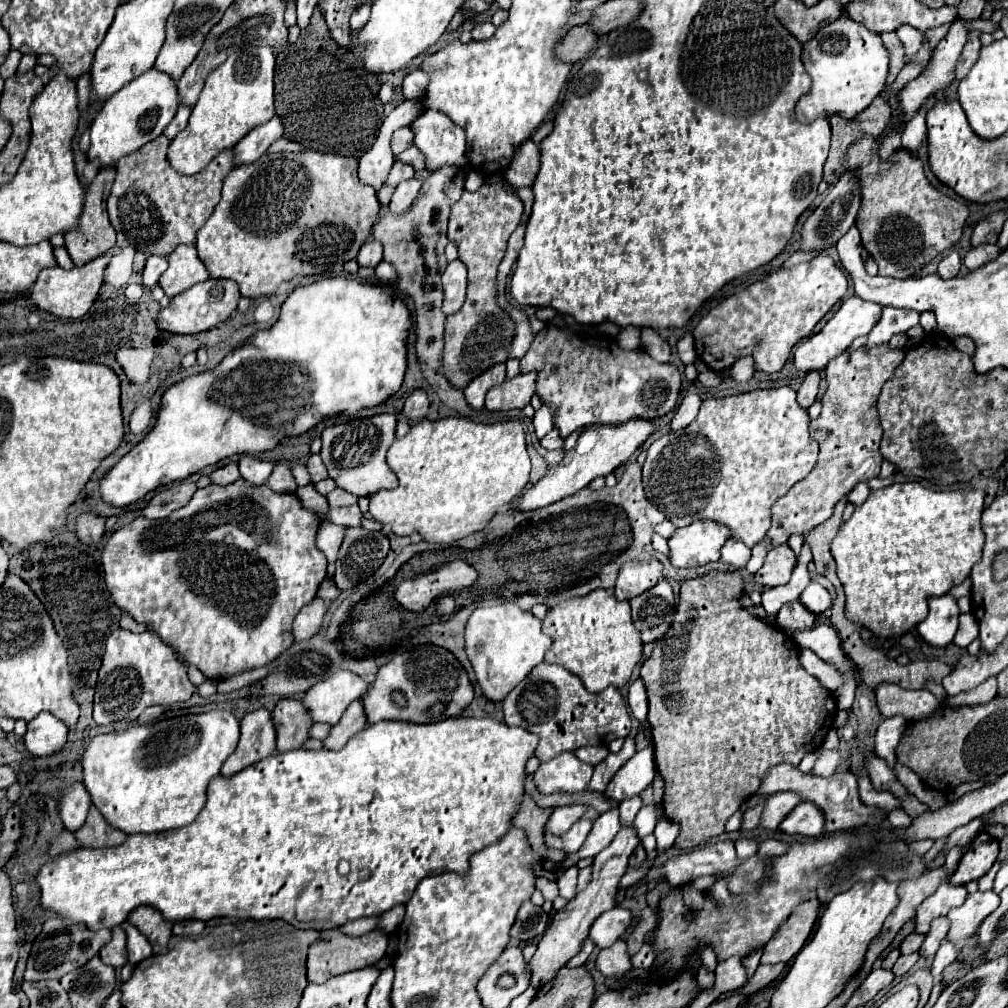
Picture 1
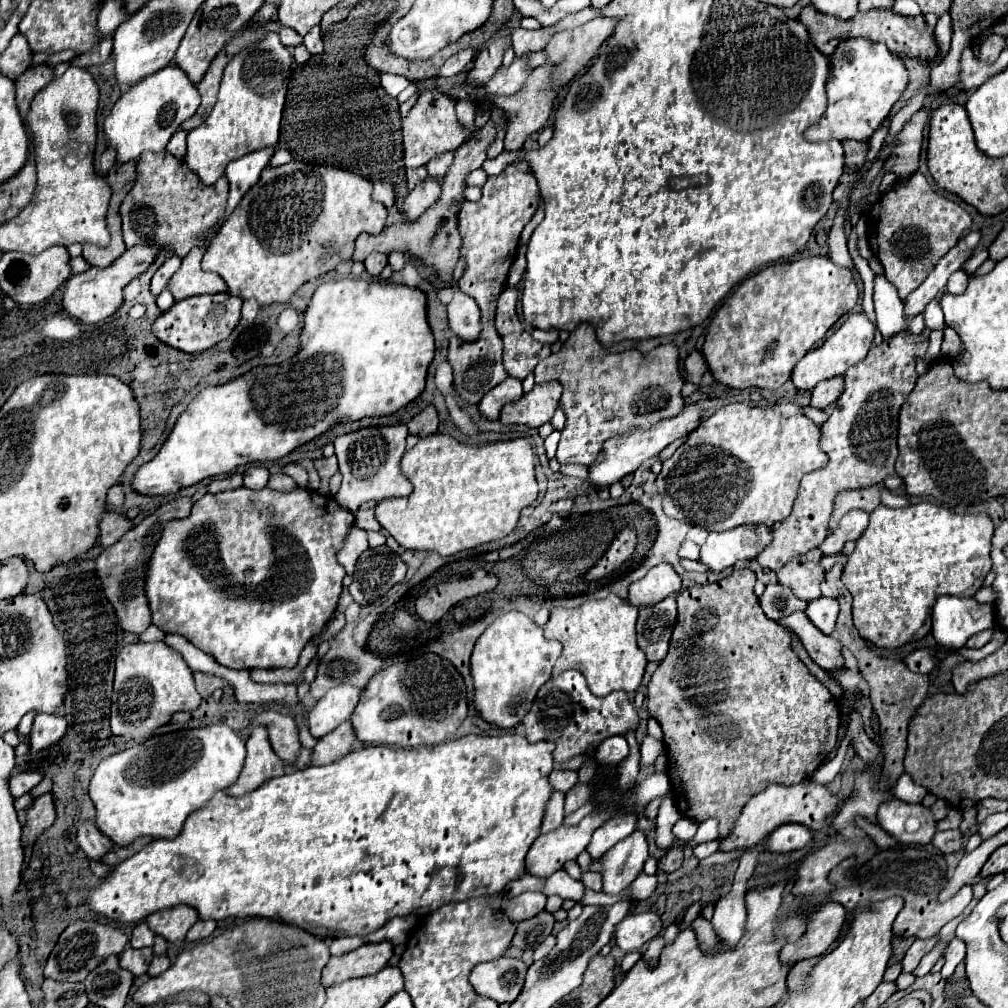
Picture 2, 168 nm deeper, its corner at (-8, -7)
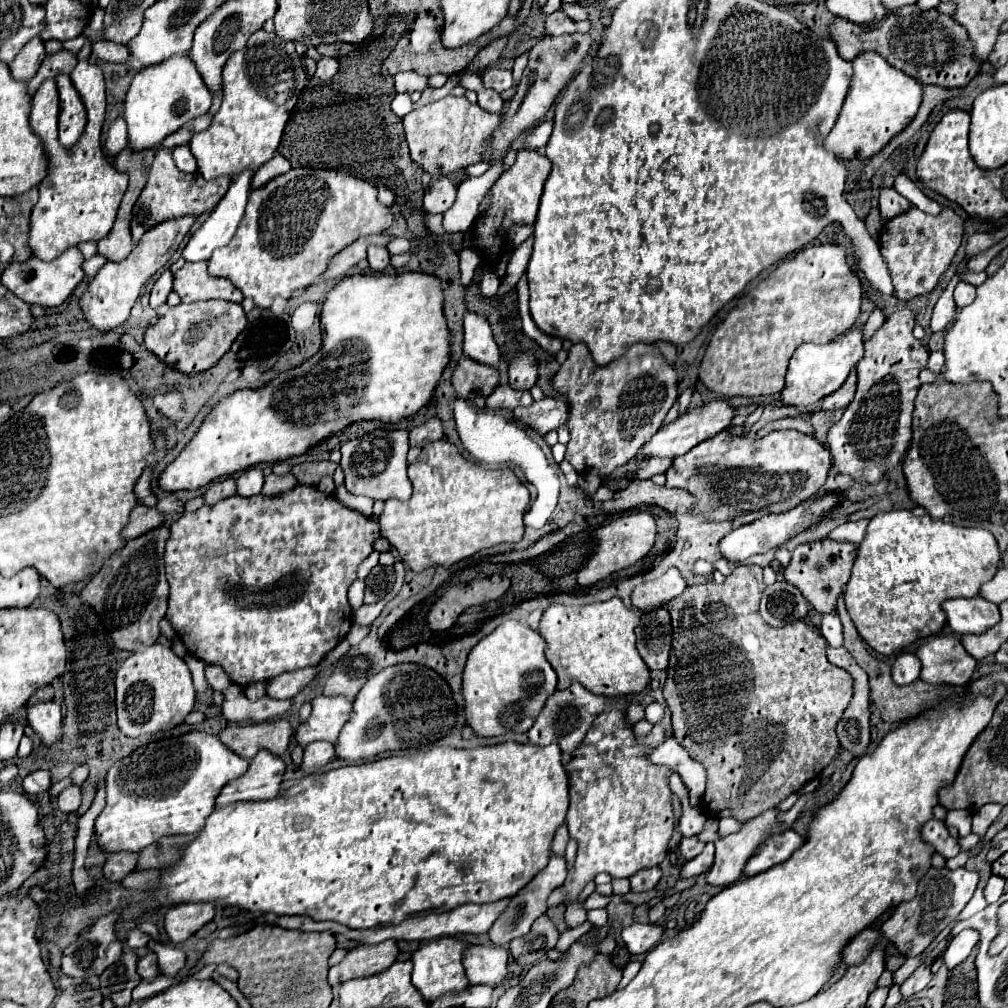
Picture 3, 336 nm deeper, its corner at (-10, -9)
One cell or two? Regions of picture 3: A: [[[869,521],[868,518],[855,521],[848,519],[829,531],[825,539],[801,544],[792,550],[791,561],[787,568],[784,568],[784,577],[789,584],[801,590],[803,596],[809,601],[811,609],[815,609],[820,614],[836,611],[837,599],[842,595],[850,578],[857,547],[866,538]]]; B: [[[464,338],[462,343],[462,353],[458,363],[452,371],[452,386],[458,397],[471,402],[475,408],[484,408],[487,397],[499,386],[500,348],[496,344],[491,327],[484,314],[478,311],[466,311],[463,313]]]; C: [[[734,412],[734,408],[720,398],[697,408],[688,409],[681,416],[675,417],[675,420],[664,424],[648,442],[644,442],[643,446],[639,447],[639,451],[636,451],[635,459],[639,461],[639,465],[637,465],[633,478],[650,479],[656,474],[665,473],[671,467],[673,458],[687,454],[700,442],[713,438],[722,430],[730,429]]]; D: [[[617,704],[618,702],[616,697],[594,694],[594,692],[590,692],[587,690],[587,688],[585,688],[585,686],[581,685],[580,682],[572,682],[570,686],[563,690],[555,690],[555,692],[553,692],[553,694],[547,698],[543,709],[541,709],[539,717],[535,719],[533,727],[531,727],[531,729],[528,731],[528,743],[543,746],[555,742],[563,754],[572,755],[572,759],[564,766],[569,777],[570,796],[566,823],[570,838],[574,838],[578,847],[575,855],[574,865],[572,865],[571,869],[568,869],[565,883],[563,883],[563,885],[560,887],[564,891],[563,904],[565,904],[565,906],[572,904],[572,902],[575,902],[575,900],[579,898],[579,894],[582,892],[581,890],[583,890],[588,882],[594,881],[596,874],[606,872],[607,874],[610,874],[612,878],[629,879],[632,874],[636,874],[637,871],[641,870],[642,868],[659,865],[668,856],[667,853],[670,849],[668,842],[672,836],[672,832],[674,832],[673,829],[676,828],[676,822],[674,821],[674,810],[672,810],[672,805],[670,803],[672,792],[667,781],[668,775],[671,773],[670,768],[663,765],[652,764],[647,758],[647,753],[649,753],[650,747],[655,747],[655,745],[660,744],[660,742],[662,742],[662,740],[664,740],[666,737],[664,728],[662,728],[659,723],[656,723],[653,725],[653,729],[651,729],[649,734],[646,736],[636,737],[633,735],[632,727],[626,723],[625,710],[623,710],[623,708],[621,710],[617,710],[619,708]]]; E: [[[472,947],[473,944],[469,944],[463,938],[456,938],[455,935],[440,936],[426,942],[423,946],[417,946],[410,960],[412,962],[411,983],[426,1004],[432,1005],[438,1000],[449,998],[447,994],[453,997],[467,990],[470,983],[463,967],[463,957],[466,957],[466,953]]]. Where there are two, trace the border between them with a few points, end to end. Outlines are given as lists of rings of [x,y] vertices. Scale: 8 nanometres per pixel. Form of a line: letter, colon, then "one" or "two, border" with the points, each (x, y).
A: two, border (826, 538), (847, 542), (856, 547)
B: two, border (463, 354), (492, 365), (496, 369)
C: two, border (672, 458), (651, 457), (639, 464)
D: two, border (616, 706), (608, 708), (592, 722), (592, 725), (572, 752), (572, 755)
E: one

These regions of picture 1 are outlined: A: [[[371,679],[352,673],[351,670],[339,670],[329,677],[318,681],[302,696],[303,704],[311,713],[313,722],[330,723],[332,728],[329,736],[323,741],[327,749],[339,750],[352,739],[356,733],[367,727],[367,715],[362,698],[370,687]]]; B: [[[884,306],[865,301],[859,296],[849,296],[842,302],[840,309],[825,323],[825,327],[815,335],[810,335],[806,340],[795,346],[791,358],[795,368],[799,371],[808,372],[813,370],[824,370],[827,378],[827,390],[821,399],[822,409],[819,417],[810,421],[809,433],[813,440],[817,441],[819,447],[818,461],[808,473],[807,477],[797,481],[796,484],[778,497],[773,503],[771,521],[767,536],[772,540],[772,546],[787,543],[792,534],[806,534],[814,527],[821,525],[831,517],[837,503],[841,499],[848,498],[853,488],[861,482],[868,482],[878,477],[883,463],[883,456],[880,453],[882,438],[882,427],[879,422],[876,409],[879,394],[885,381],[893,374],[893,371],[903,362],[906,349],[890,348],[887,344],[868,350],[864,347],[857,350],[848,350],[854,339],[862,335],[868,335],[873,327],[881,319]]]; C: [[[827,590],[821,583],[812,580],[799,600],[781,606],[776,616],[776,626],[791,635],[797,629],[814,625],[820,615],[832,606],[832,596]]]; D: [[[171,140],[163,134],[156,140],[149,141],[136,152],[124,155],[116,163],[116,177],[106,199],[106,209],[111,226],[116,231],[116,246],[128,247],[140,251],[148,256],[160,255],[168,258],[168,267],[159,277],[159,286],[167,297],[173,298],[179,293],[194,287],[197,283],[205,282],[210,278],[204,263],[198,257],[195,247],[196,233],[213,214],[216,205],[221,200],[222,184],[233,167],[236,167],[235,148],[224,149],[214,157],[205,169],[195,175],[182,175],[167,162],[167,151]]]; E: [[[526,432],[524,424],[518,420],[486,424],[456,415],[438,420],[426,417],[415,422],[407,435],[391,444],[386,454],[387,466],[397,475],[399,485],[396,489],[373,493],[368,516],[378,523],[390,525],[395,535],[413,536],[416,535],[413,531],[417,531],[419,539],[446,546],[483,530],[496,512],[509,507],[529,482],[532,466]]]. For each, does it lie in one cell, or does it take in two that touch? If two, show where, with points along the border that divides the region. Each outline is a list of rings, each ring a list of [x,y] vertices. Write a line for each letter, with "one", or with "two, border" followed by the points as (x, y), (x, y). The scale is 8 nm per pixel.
A: two, border (361, 700), (355, 700), (332, 726)
B: two, border (847, 350), (835, 356), (824, 367), (824, 370)
C: two, border (797, 600), (807, 609), (817, 618)
D: two, border (193, 244), (179, 244), (168, 257)
E: one

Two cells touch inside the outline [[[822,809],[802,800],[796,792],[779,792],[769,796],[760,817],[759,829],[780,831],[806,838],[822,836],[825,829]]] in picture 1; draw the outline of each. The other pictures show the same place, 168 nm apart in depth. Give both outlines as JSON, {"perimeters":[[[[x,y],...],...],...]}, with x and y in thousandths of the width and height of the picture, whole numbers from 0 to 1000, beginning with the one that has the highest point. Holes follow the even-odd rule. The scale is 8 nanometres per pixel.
{"perimeters":[[[[773,786],[763,790],[754,811],[753,822],[765,825],[772,822],[781,808],[795,796],[796,790],[790,786]]],[[[796,794],[786,803],[773,818],[773,823],[783,828],[796,828],[800,831],[815,829],[818,822],[818,811],[815,803]]]]}

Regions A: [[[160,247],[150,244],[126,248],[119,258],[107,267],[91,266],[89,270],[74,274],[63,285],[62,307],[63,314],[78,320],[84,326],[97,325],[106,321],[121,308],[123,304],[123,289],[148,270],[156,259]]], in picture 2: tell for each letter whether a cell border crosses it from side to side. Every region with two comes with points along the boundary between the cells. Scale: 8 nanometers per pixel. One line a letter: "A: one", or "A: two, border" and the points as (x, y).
A: one

